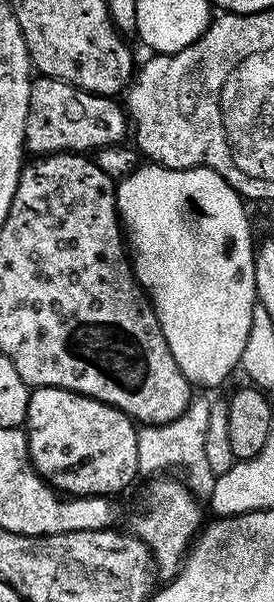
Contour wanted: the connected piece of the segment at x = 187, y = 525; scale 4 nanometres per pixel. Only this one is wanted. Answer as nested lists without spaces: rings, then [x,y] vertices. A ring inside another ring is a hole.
[[[156,477],[151,480],[153,482],[144,491],[144,508],[137,513],[132,519],[131,534],[139,537],[144,544],[152,551],[152,562],[154,571],[157,576],[161,575],[161,580],[167,581],[180,572],[180,568],[184,562],[184,556],[188,554],[189,547],[192,546],[193,539],[196,538],[201,530],[200,523],[200,507],[201,500],[192,494],[188,484],[179,479],[162,479],[166,477]]]

